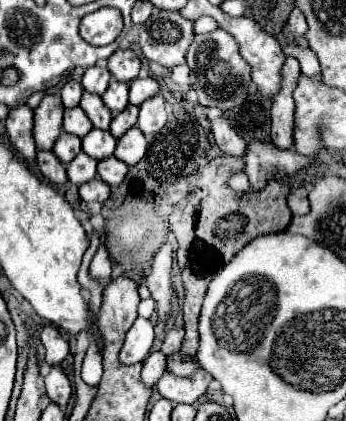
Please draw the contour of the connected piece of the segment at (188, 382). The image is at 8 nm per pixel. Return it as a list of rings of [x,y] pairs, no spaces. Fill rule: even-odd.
[[[205,370],[195,372],[191,378],[177,378],[165,372],[157,382],[157,390],[173,404],[195,404],[205,394],[209,382],[211,376]]]

